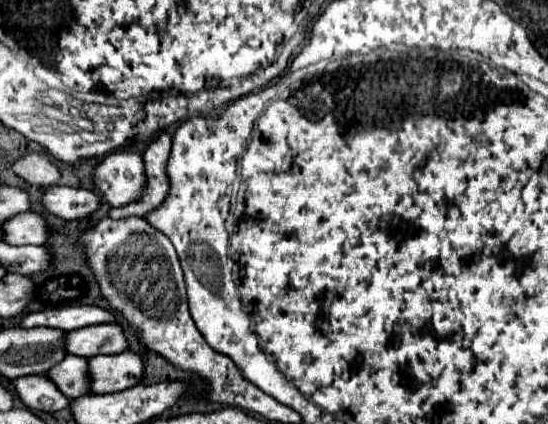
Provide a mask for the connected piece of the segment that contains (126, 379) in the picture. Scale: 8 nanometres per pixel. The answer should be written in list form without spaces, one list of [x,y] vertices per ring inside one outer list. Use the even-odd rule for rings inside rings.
[[[134,352],[100,354],[88,358],[88,376],[92,394],[120,392],[138,384],[144,374],[144,362]]]

